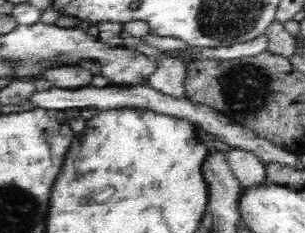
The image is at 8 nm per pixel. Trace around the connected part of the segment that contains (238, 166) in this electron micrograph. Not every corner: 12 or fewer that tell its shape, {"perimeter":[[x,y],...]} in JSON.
{"perimeter":[[232,147],[228,163],[242,187],[267,181],[253,151]]}

